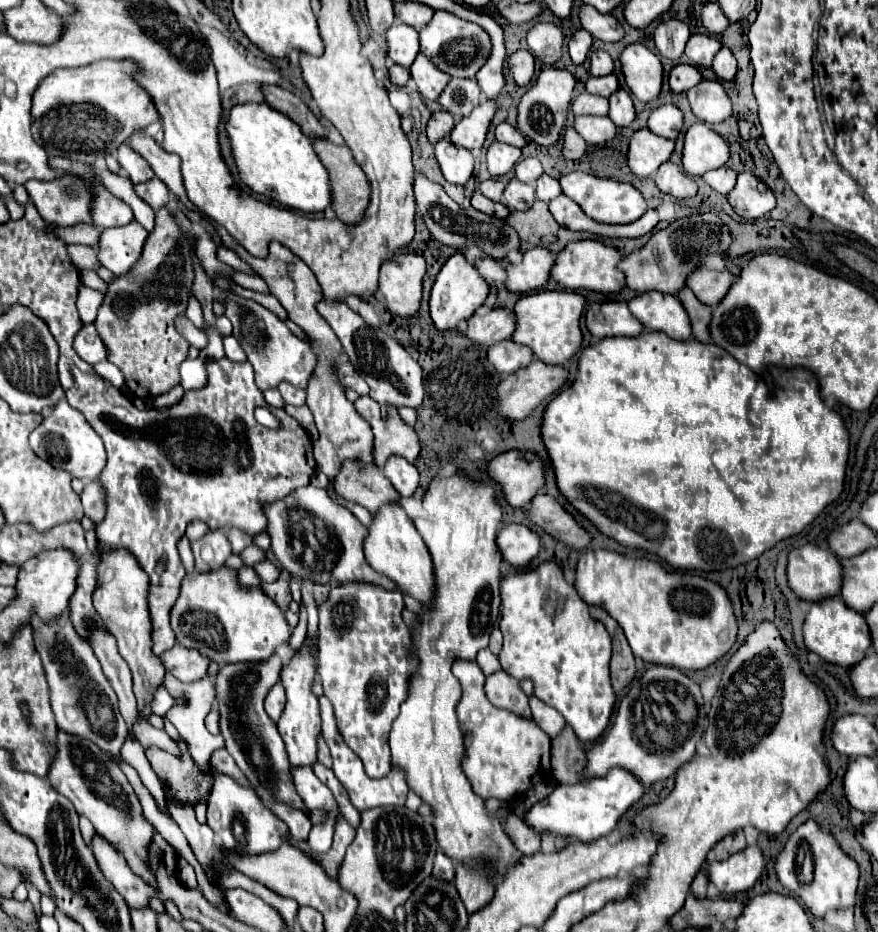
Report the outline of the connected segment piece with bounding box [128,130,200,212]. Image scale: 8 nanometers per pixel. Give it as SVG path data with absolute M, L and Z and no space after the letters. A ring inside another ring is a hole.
M144 130L136 132L134 136L130 136L128 144L148 160L148 164L152 166L154 174L170 188L170 192L180 198L180 202L188 208L188 210L194 210L194 212L200 212L186 196L186 190L184 190L184 184L182 184L182 174L180 174L180 160L176 154L168 154L162 146L158 146L154 142L154 138L146 136Z

